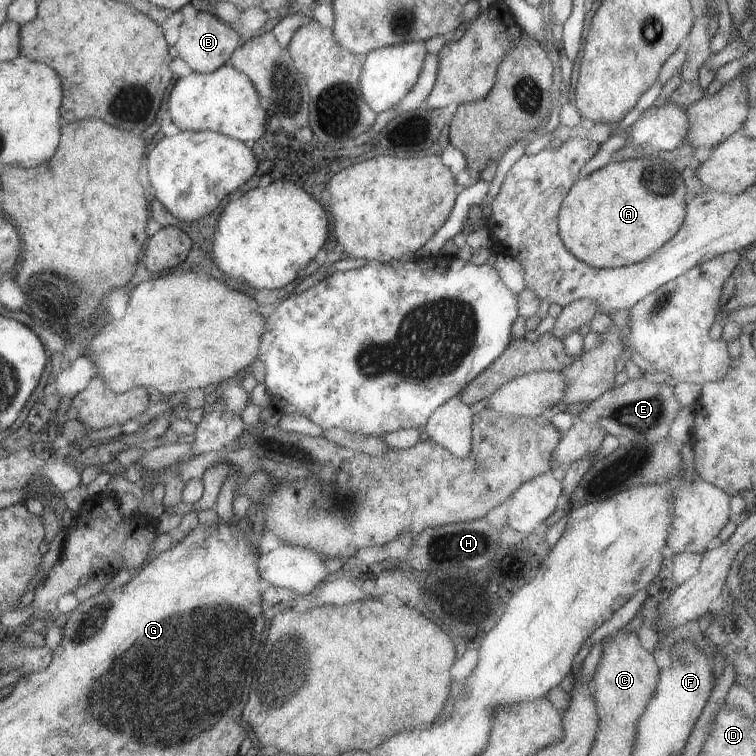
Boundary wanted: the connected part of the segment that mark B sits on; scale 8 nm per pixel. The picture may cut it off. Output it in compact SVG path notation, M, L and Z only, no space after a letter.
M197 12L195 18L181 22L178 27L178 40L174 45L178 58L189 66L192 73L209 73L218 70L229 62L235 48L241 44L241 34L237 29L224 24L216 16L205 12Z

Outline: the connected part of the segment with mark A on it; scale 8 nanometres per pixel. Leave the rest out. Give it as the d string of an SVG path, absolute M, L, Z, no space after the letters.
M657 155L621 162L611 160L589 176L577 179L569 187L557 216L559 239L576 260L595 269L613 269L640 262L669 241L681 227L686 218L685 194L686 188L680 173Z

